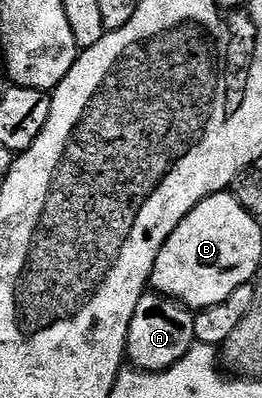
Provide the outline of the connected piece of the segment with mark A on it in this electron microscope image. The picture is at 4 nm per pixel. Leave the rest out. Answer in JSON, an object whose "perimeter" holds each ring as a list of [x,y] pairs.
{"perimeter":[[[147,291],[139,299],[135,307],[135,315],[127,331],[125,355],[128,364],[134,369],[142,369],[145,373],[158,373],[183,359],[187,351],[195,343],[194,314],[180,301]]]}

